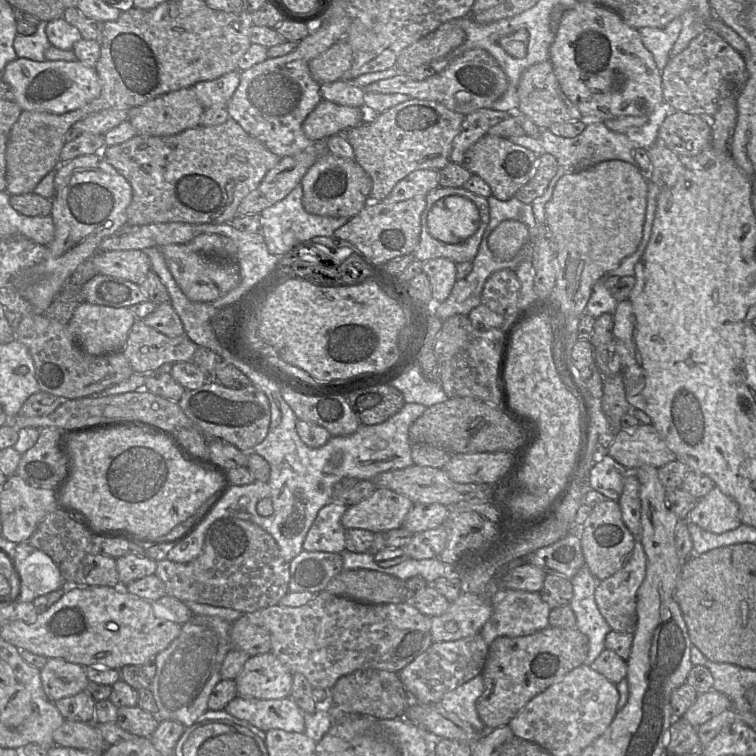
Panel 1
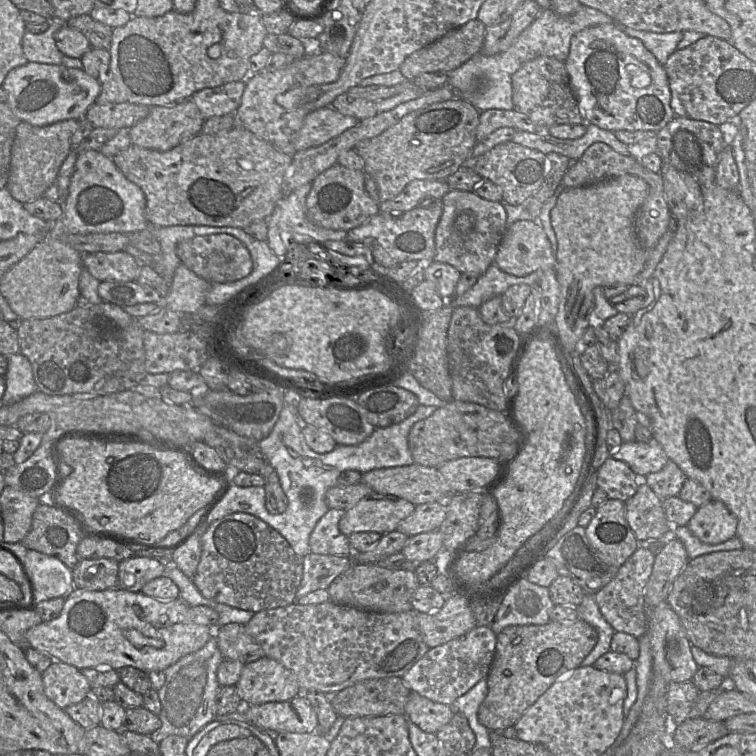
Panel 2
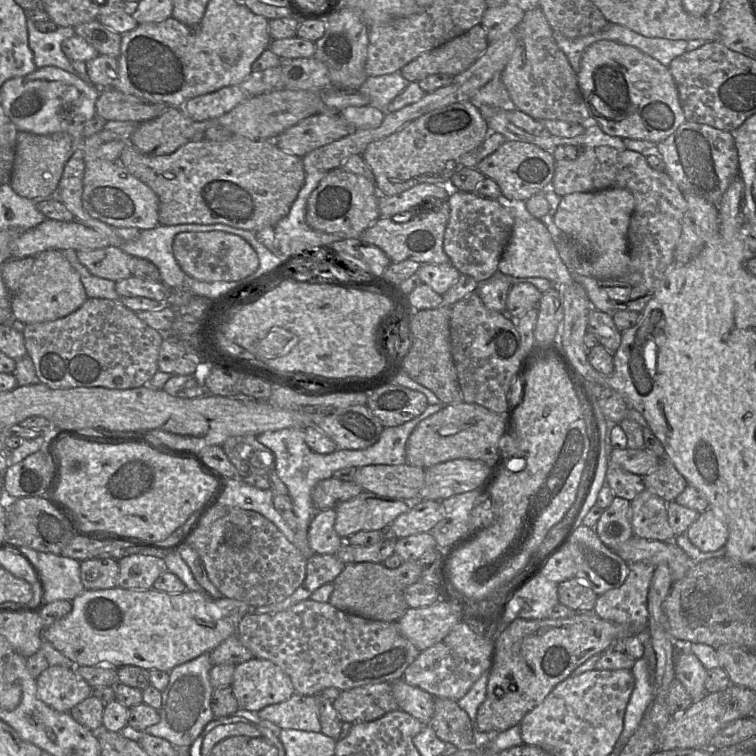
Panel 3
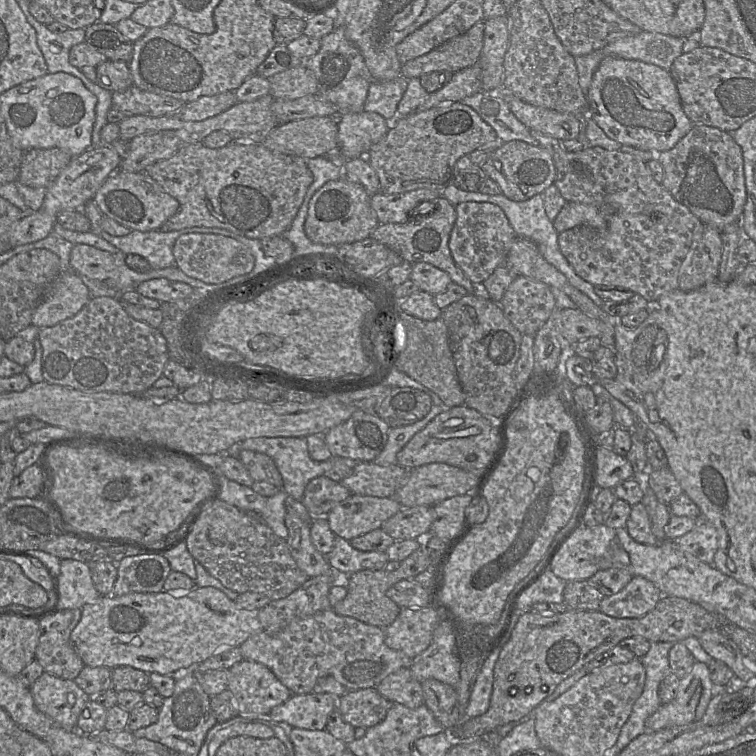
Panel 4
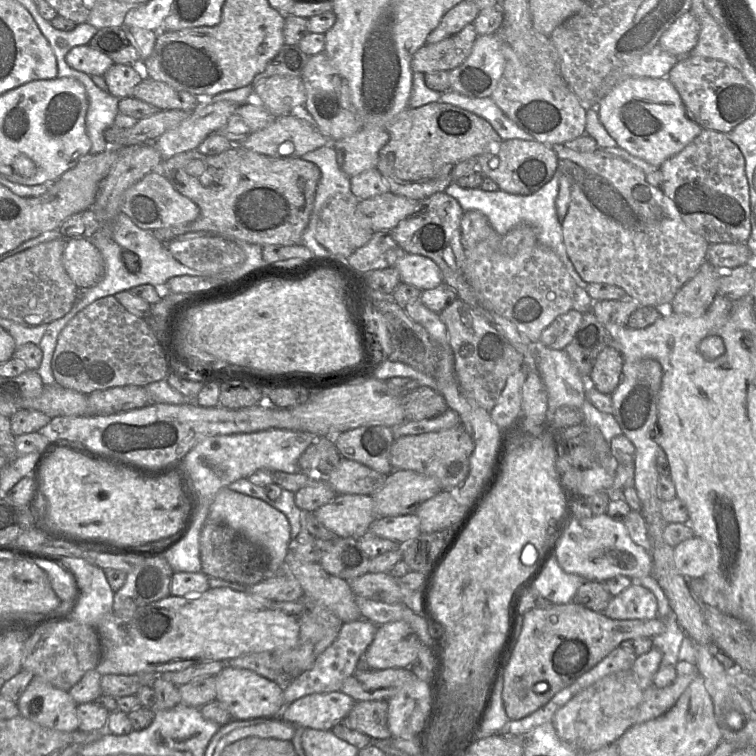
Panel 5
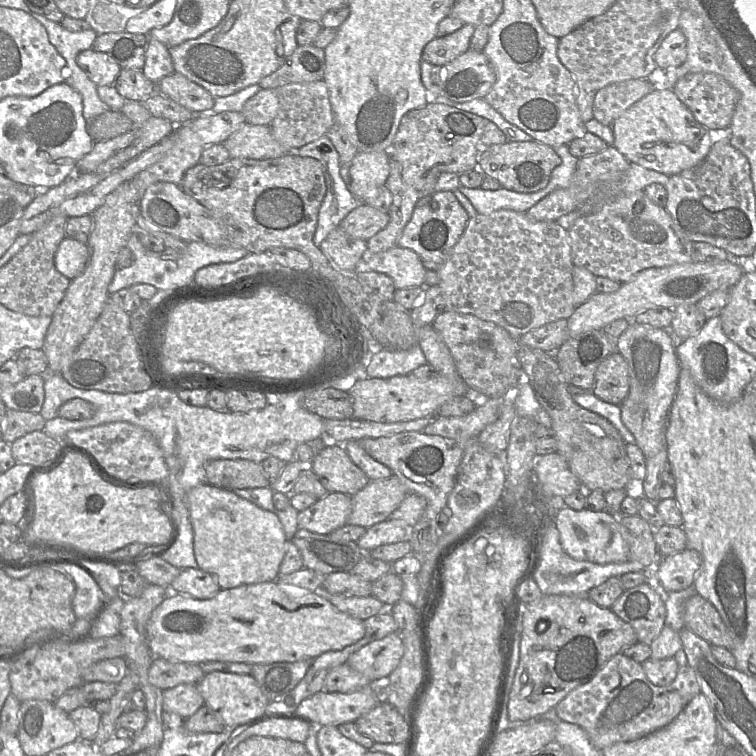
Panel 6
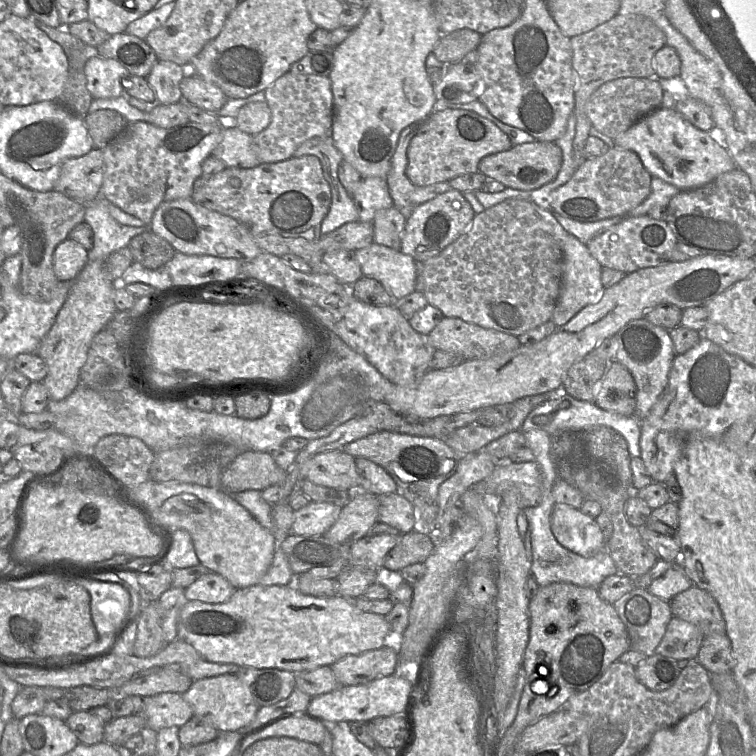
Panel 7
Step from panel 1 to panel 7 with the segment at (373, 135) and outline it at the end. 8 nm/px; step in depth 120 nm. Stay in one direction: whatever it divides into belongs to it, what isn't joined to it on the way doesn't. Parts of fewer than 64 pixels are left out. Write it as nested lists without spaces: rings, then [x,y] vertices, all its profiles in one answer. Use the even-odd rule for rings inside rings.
[[[447,108],[434,110],[419,123],[407,150],[405,174],[416,186],[428,186],[478,171],[480,160],[510,149],[509,137],[492,121],[470,110]]]

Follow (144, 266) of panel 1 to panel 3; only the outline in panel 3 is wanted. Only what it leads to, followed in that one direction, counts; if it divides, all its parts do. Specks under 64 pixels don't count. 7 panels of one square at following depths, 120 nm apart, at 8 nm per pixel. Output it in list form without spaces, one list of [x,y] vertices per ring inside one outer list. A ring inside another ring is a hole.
[[[107,246],[95,250],[80,250],[77,258],[94,276],[110,281],[120,281],[132,277],[130,258],[120,247]]]

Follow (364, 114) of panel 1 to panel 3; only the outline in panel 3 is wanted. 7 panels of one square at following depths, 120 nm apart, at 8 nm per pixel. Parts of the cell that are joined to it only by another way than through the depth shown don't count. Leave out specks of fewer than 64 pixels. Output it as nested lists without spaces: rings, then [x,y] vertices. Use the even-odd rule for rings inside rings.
[[[317,113],[288,128],[273,141],[282,151],[304,157],[353,130],[340,114]]]

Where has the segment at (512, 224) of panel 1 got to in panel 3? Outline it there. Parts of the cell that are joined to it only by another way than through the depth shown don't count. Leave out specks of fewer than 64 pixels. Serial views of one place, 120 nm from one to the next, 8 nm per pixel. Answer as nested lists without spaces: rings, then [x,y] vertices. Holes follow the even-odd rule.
[[[537,218],[514,221],[510,238],[498,264],[498,271],[517,278],[545,278],[552,286],[571,285],[574,282],[559,256],[548,227]]]

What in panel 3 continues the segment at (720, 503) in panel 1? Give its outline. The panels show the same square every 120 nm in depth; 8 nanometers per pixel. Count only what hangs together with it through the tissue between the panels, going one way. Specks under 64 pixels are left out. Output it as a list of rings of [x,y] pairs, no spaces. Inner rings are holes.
[[[708,508],[699,513],[685,534],[690,542],[701,551],[713,552],[726,545],[729,530],[718,512]]]

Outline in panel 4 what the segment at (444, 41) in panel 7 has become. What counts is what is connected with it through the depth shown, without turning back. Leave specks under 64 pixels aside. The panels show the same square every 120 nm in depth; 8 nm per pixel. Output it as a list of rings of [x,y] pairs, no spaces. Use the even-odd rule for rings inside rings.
[[[481,21],[466,33],[402,65],[401,77],[409,80],[432,72],[459,72],[478,64],[483,44],[484,22]]]

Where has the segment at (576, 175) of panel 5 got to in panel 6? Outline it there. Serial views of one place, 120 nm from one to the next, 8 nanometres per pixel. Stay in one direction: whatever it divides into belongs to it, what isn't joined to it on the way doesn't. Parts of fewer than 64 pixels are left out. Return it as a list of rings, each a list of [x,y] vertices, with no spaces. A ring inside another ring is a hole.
[[[644,190],[622,194],[599,212],[577,218],[567,232],[574,266],[584,267],[595,276],[607,277],[620,283],[629,281],[645,269],[692,262],[691,246],[694,242],[677,228],[668,211],[652,202]]]

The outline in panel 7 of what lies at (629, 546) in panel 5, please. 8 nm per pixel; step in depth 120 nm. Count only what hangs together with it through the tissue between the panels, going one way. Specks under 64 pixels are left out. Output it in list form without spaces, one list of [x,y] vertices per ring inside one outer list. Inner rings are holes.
[[[556,503],[551,514],[551,530],[560,544],[584,557],[589,557],[607,548],[607,541],[596,519],[583,513],[580,508]]]

